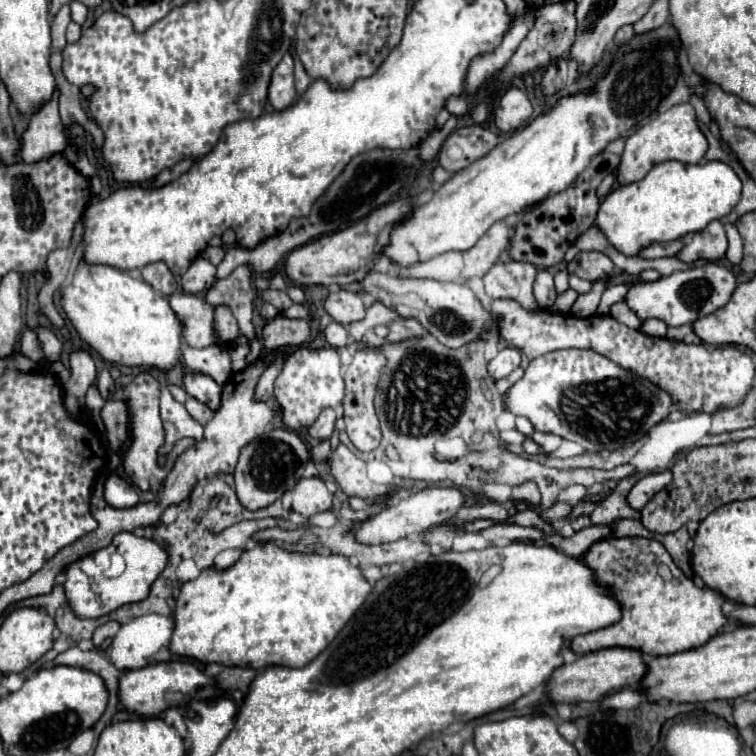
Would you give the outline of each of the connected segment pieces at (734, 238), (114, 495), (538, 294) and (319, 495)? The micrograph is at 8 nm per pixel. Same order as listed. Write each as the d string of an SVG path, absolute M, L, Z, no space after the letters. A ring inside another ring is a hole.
M735 224L725 225L729 246L726 252L726 258L732 265L740 265L743 259L743 241Z
M110 475L104 483L104 499L112 503L112 507L134 507L138 503L138 493L120 475Z
M538 269L536 281L534 281L534 297L536 297L536 303L542 305L542 307L552 307L554 305L556 289L554 289L550 269Z
M320 477L302 479L292 489L292 509L304 517L328 511L332 507L332 493L326 489Z

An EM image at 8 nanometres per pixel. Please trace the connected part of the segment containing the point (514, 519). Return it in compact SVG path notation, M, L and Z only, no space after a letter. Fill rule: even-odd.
M528 509L528 511L522 511L522 513L516 513L516 515L510 515L506 519L506 523L512 523L512 525L524 525L524 527L538 527L542 529L546 535L554 533L554 527L548 525L546 521L542 521L536 513L536 509Z

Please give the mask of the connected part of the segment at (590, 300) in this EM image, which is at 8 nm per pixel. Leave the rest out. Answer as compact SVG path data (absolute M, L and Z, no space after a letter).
M602 277L598 281L594 281L594 287L590 293L584 293L576 299L576 303L572 305L570 311L576 311L576 315L594 315L596 313L596 307L600 303L600 297L608 285L608 279L610 277Z

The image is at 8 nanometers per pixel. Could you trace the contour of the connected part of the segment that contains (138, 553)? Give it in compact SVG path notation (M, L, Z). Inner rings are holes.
M118 533L108 547L98 549L64 567L64 593L68 605L72 607L76 617L90 619L112 613L116 607L122 607L124 603L136 603L144 599L144 595L148 595L148 587L152 585L152 579L160 575L164 563L168 563L168 555L164 555L164 547L152 543L152 539L136 537L134 533Z

